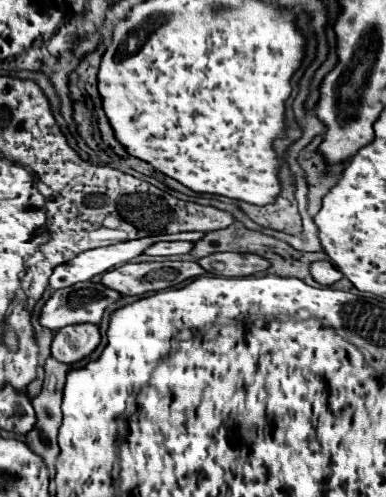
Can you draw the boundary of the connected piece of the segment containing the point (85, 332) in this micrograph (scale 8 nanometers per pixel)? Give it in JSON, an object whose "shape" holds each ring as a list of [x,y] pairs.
{"shape":[[[69,325],[55,333],[51,353],[61,363],[75,363],[87,357],[101,343],[97,325]]]}

